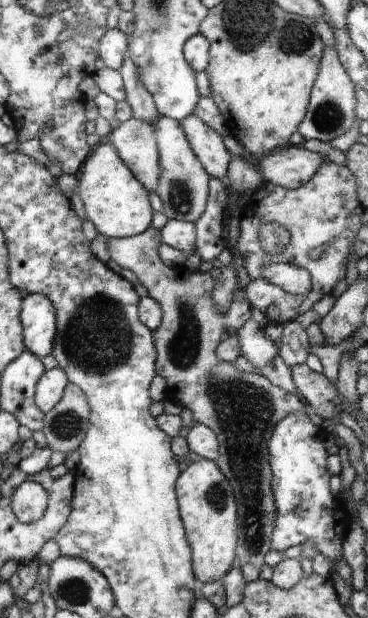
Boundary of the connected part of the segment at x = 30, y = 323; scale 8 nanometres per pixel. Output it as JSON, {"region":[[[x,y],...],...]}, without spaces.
{"region":[[[25,293],[23,323],[27,348],[40,358],[52,354],[57,320],[51,300],[44,294]]]}

